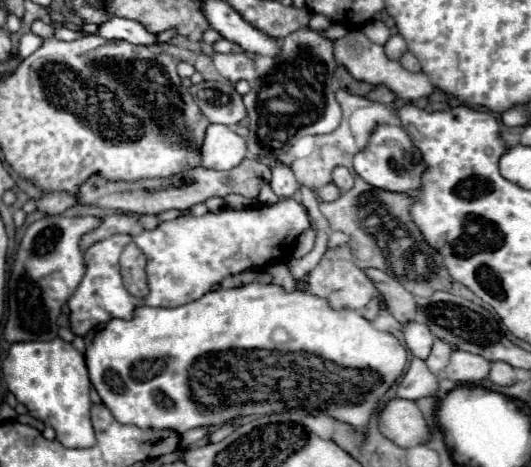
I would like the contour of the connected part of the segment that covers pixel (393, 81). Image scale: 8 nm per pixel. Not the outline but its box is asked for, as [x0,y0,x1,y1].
[333,31,433,101]

